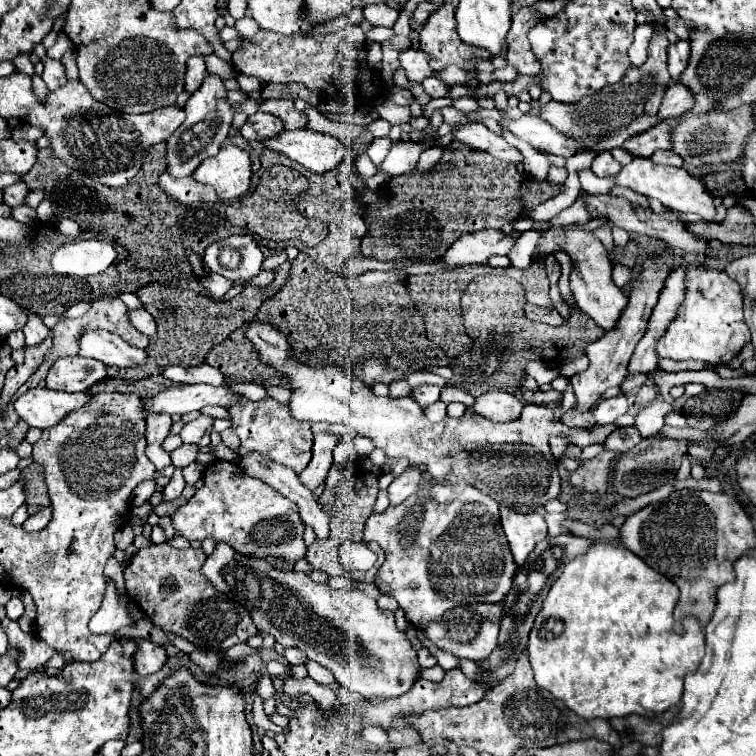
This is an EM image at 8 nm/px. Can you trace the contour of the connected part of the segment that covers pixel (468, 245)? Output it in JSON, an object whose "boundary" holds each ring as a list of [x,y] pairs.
{"boundary":[[[482,229],[456,239],[442,259],[452,267],[468,263],[488,263],[492,255],[510,255],[512,245],[514,239],[510,235],[504,235],[504,231]]]}

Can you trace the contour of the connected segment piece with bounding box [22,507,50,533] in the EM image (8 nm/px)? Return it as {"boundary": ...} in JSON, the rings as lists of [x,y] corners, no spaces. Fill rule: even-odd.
{"boundary":[[[46,507],[46,509],[42,509],[40,513],[36,513],[36,515],[28,517],[28,519],[24,521],[22,529],[24,529],[26,533],[32,533],[32,531],[40,531],[40,529],[44,529],[44,527],[48,525],[48,521],[50,521],[50,507]]]}

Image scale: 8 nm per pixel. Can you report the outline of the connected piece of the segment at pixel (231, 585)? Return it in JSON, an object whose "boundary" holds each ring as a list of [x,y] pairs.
{"boundary":[[[224,541],[216,543],[216,549],[206,559],[202,573],[204,577],[208,577],[208,581],[212,581],[212,587],[216,591],[226,595],[230,593],[230,597],[236,597],[236,601],[240,601],[242,605],[246,605],[248,599],[248,611],[254,611],[252,615],[260,631],[270,633],[282,647],[298,647],[306,651],[308,659],[330,669],[340,685],[352,687],[352,691],[364,695],[366,699],[384,701],[406,693],[414,685],[420,671],[414,647],[410,645],[406,633],[396,629],[394,613],[380,611],[376,601],[370,599],[364,591],[356,587],[332,589],[330,585],[314,583],[306,573],[276,569],[260,557],[242,557]]]}

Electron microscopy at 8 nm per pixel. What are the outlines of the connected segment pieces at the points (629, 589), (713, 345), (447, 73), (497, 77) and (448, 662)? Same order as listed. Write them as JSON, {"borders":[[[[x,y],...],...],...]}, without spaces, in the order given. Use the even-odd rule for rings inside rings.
{"borders":[[[[594,543],[588,553],[572,559],[564,567],[536,615],[528,639],[528,659],[536,683],[584,719],[612,719],[632,713],[650,715],[678,705],[684,675],[696,671],[704,657],[704,633],[700,621],[692,615],[684,615],[680,621],[684,633],[674,631],[676,619],[672,611],[676,599],[678,587],[668,577],[650,569],[624,545]]],[[[692,265],[686,271],[686,299],[680,305],[676,319],[670,323],[666,335],[658,341],[658,357],[674,361],[698,359],[708,365],[726,365],[740,349],[750,343],[748,325],[742,315],[742,289],[724,271],[704,269],[704,265]]],[[[448,65],[448,69],[442,71],[434,71],[434,77],[440,79],[442,83],[446,83],[448,87],[456,85],[456,83],[470,83],[470,81],[480,81],[478,79],[478,71],[474,71],[472,75],[466,69],[460,69],[458,65]]],[[[506,63],[506,67],[502,67],[502,69],[494,69],[494,73],[492,73],[492,79],[494,81],[500,81],[500,83],[510,83],[510,81],[514,81],[516,79],[516,67],[512,67],[510,63]]],[[[422,631],[418,632],[418,637],[421,640],[423,646],[427,647],[431,654],[435,657],[437,664],[440,665],[445,671],[459,667],[458,658],[456,656],[438,649],[424,636]]]]}

